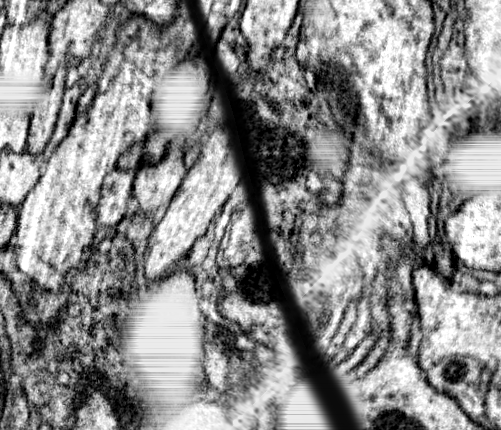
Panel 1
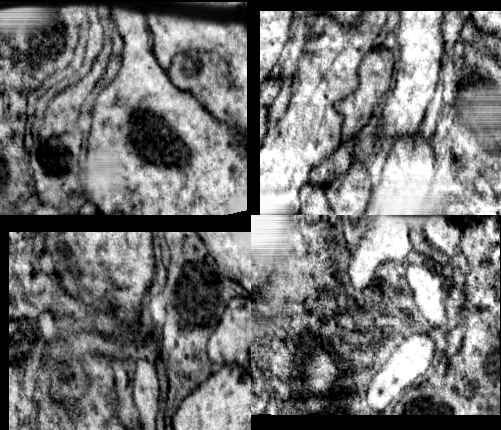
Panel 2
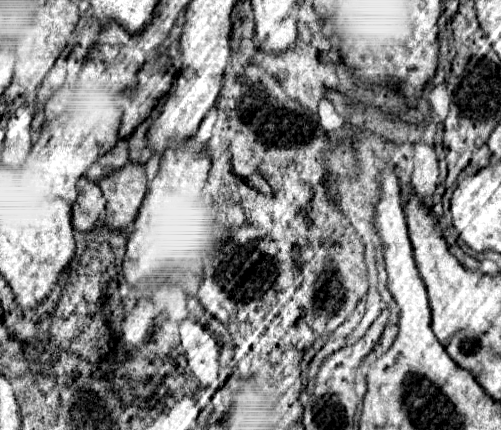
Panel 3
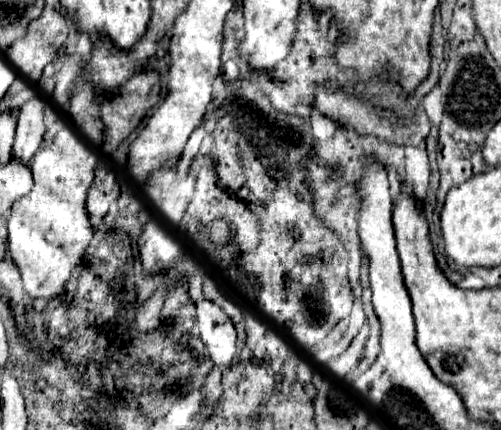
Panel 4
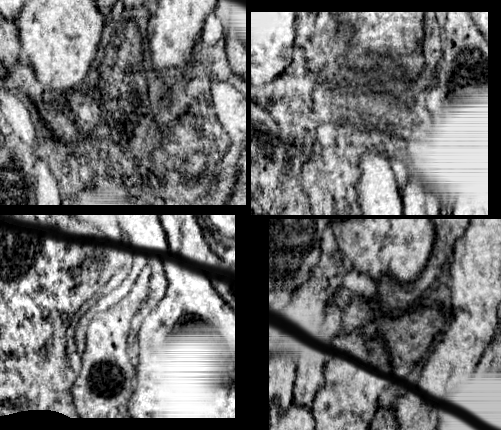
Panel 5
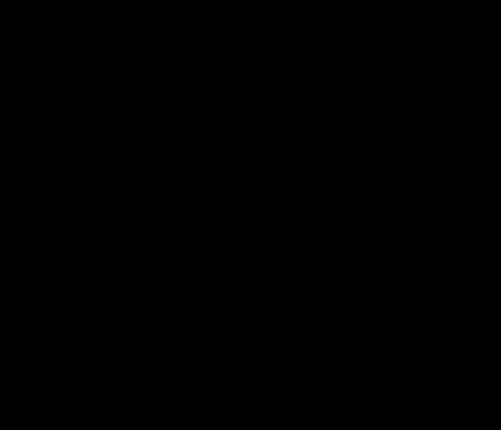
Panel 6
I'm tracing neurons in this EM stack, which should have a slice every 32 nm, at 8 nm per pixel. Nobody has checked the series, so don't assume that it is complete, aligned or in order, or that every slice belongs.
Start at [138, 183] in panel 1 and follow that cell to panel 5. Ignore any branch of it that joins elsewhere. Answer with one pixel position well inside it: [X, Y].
[417, 428]

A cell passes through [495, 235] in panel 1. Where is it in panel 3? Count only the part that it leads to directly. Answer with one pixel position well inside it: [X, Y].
[496, 210]

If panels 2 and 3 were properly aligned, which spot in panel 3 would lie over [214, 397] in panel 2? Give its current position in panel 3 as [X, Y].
[493, 184]

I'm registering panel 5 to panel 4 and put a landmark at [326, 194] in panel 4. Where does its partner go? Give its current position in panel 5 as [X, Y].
[334, 206]

